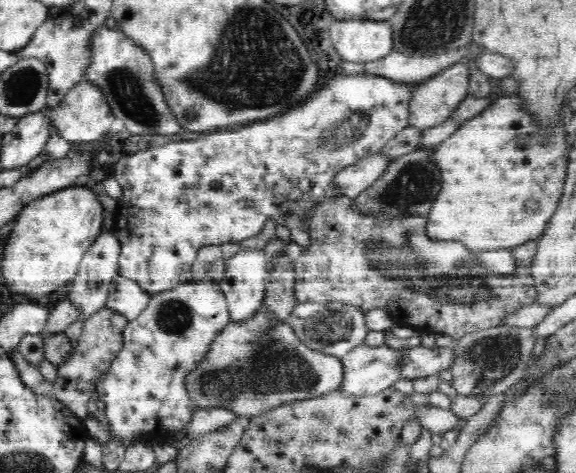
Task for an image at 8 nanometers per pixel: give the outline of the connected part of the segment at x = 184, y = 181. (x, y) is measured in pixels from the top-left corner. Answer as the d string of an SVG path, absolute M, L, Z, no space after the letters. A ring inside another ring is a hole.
M456 62L450 68L442 70L440 74L434 74L432 78L425 80L423 84L412 90L412 87L394 83L394 80L384 78L382 76L374 76L366 72L360 74L342 74L330 78L329 82L321 89L315 92L314 95L307 98L306 104L278 116L266 122L254 122L250 126L244 126L240 130L222 131L221 133L208 134L202 136L200 140L182 140L182 142L168 142L160 148L150 148L150 150L142 150L142 152L130 152L126 154L126 158L122 158L114 165L114 175L120 183L122 189L122 198L117 201L117 208L114 214L114 224L112 230L118 235L120 240L120 256L118 256L118 270L120 276L128 280L134 280L138 286L150 295L158 294L164 291L172 290L176 285L181 285L182 282L193 281L192 276L188 276L196 254L200 248L204 246L222 246L222 244L230 244L230 242L241 243L242 240L256 236L264 230L264 224L268 222L268 218L272 218L276 224L284 224L286 218L290 214L295 214L301 218L305 231L312 236L312 218L313 214L324 200L336 200L338 196L342 196L342 191L338 191L336 187L336 175L341 172L342 168L356 165L362 158L380 152L380 148L392 140L400 130L408 126L417 129L426 130L426 128L434 128L446 122L452 112L458 108L458 104L469 95L469 80L468 80L468 65L464 62ZM212 182L218 182L218 188L212 186Z

